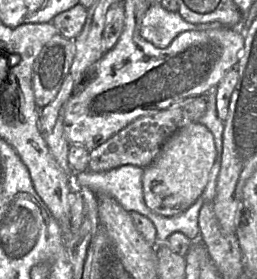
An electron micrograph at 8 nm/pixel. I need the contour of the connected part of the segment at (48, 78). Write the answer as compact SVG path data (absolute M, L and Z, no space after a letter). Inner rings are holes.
M60 33L44 45L32 69L32 87L39 108L55 99L69 73L73 58L73 40Z

